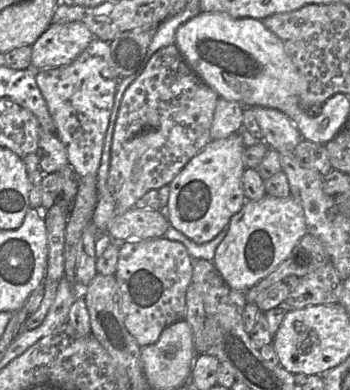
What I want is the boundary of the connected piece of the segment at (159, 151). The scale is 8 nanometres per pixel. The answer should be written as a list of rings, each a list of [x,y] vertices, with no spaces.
[[[176,44],[156,51],[142,74],[122,97],[111,146],[110,168],[103,193],[100,193],[92,218],[99,233],[117,216],[135,206],[146,192],[159,189],[174,179],[182,168],[210,141],[210,131],[219,95],[186,62]]]

